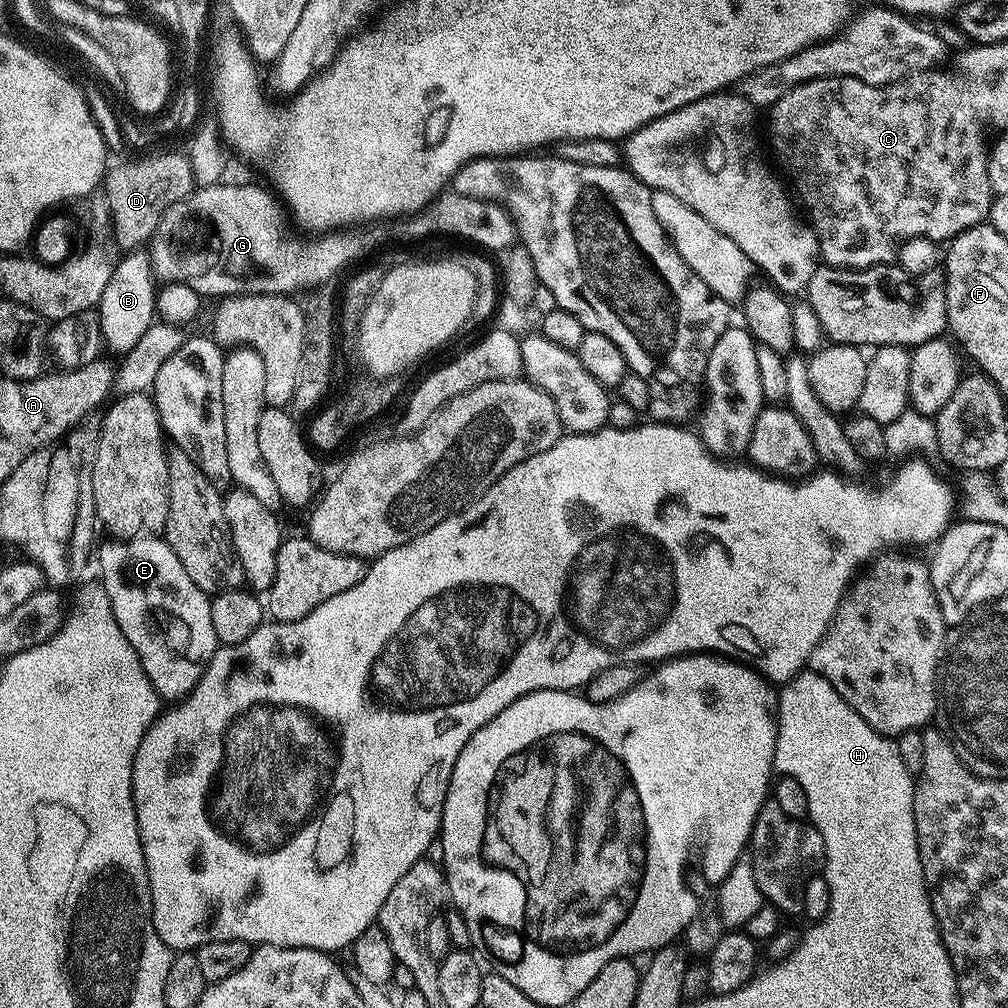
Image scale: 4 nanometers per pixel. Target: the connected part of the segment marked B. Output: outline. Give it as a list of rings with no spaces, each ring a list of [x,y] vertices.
[[[132,250],[124,254],[120,261],[115,261],[110,282],[106,282],[106,290],[102,290],[98,305],[100,338],[107,351],[109,348],[117,354],[129,352],[138,342],[138,338],[146,334],[156,316],[157,291],[152,275],[152,259],[147,251]]]

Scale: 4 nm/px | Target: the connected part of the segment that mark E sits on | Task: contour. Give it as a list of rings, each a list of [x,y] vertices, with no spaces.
[[[155,535],[126,540],[108,542],[100,552],[100,572],[106,594],[110,598],[110,606],[114,610],[114,618],[118,626],[122,626],[122,634],[138,654],[148,677],[156,687],[156,693],[165,701],[174,702],[191,691],[204,673],[204,666],[216,653],[218,641],[214,634],[214,622],[210,622],[209,593],[198,590],[194,586],[190,574],[178,562],[178,554],[170,550],[170,546],[162,538]]]

